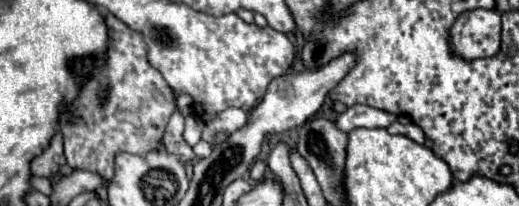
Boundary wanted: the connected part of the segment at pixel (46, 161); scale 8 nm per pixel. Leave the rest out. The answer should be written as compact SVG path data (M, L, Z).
M58 130L52 136L50 146L30 162L30 170L34 176L54 178L54 176L58 176L60 164L66 164L66 158L64 158L64 150L62 150L62 134Z

